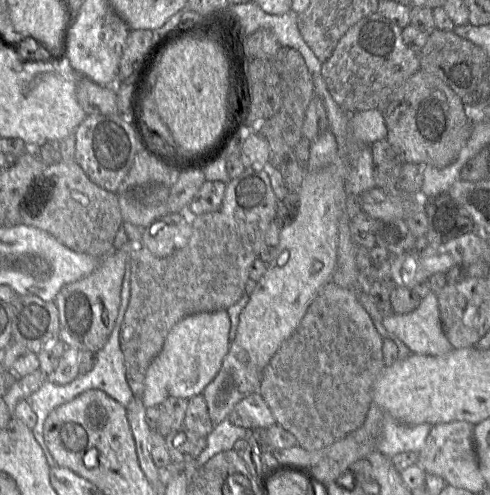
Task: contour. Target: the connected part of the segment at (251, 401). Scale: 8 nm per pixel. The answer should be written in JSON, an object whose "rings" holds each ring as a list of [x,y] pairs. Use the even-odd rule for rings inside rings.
{"rings":[[[253,393],[240,400],[231,413],[228,419],[236,426],[250,429],[250,428],[265,428],[276,424],[276,420],[260,395],[260,393]]]}

